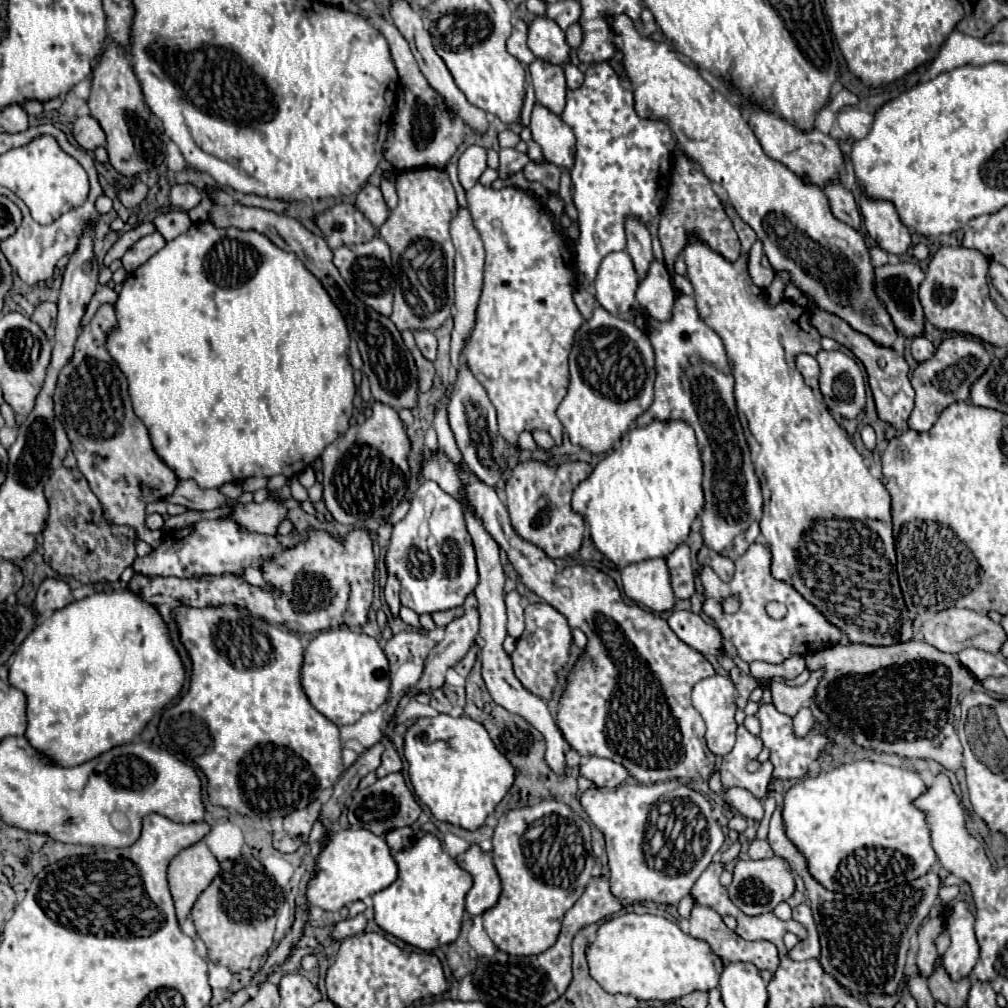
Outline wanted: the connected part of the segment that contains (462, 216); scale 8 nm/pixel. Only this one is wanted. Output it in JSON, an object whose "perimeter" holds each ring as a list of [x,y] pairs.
{"perimeter":[[[457,208],[457,214],[451,218],[451,240],[455,246],[455,308],[453,308],[453,336],[451,336],[451,364],[459,364],[461,358],[461,348],[471,334],[471,324],[475,324],[475,308],[481,296],[481,286],[483,286],[483,242],[479,232],[473,226],[473,218],[467,208]]]}

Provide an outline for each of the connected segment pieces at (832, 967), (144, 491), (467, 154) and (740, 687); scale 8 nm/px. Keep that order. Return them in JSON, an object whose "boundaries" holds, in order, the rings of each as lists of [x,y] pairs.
{"boundaries":[[[[777,806],[771,818],[769,844],[775,856],[783,858],[789,864],[789,868],[797,872],[805,882],[807,898],[811,902],[813,918],[821,938],[819,962],[823,970],[835,976],[835,980],[839,980],[839,984],[843,984],[851,994],[893,994],[903,980],[909,940],[939,898],[939,876],[933,870],[929,870],[925,876],[911,880],[909,886],[895,886],[893,892],[869,896],[853,898],[837,892],[827,892],[807,872],[807,862],[803,860],[803,854],[787,840],[783,832],[781,806]]],[[[103,304],[79,334],[75,352],[57,380],[53,394],[55,416],[61,420],[69,436],[69,448],[77,458],[81,474],[103,504],[107,520],[111,520],[111,524],[127,524],[135,528],[139,540],[157,548],[163,542],[163,532],[145,526],[145,506],[153,500],[165,500],[175,490],[177,476],[155,454],[145,424],[133,412],[127,380],[105,350],[107,332],[115,324],[115,308]]],[[[469,146],[461,156],[459,156],[459,182],[465,190],[471,190],[479,176],[487,168],[487,152],[481,146]]],[[[735,668],[731,670],[731,680],[733,680],[733,684],[735,684],[737,692],[739,692],[737,704],[739,704],[739,708],[745,708],[751,690],[757,686],[757,680],[755,680],[753,676],[745,676],[745,674],[741,674],[739,668],[737,668],[737,670],[735,670]]]]}

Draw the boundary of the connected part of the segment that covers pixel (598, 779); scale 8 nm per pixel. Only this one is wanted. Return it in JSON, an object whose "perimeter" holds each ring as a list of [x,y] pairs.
{"perimeter":[[[591,756],[585,762],[581,762],[579,774],[591,780],[599,788],[615,788],[629,776],[623,764],[617,764],[613,760],[599,758],[599,756]]]}

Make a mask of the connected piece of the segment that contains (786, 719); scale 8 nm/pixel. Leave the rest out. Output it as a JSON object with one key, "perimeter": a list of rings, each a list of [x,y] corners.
{"perimeter":[[[761,704],[757,710],[757,720],[761,724],[759,738],[763,740],[763,746],[769,748],[771,764],[773,764],[773,780],[793,780],[793,778],[803,778],[811,766],[819,758],[819,754],[833,744],[833,740],[827,736],[825,728],[821,724],[815,724],[807,736],[799,738],[793,732],[793,720],[787,714],[777,712],[773,704]]]}

